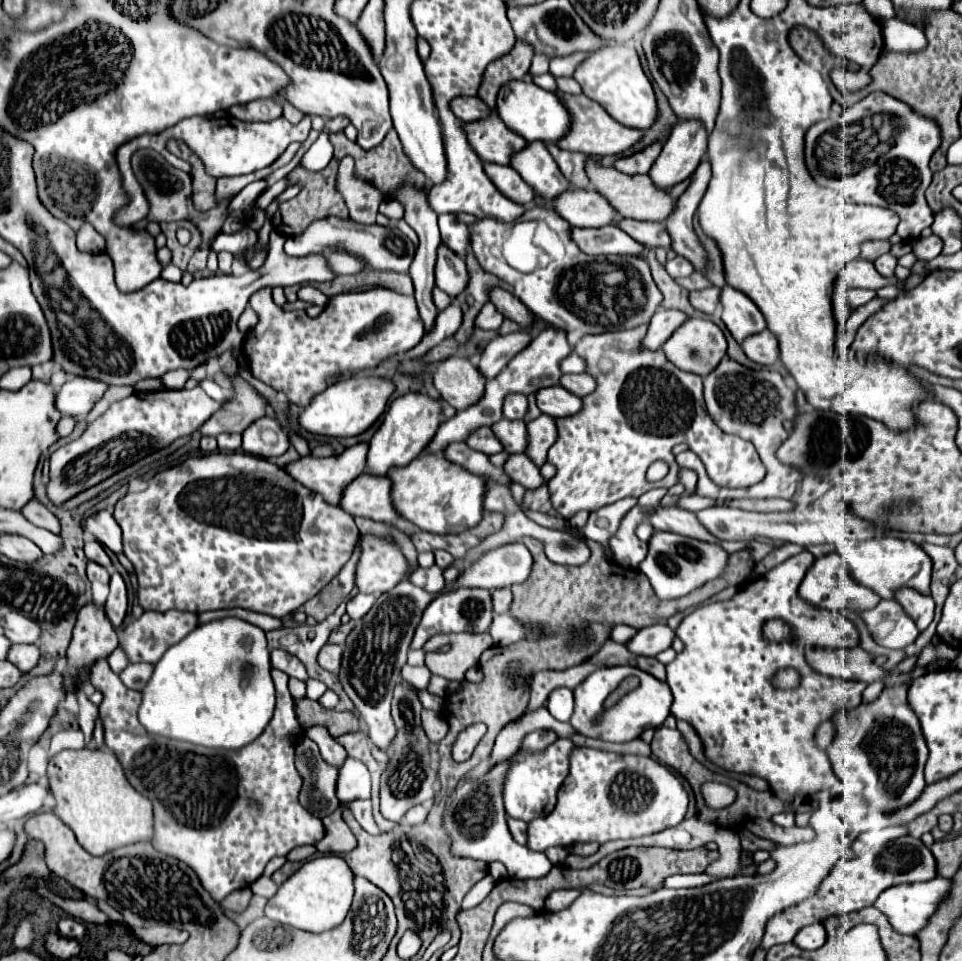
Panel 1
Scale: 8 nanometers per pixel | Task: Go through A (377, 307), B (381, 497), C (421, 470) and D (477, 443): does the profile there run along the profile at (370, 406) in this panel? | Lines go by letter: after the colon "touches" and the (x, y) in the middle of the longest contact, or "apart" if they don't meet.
A: touches (325, 388)
B: apart
C: apart
D: apart

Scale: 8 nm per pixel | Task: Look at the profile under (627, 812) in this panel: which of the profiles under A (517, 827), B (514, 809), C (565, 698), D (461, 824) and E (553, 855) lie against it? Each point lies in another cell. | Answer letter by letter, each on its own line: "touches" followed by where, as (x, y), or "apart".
A: touches (526, 833)
B: touches (559, 788)
C: apart
D: touches (533, 850)
E: touches (557, 846)

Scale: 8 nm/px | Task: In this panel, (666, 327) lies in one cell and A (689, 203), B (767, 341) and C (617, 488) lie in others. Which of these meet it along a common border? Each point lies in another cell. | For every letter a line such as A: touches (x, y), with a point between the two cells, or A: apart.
A: apart
B: apart
C: touches (643, 338)

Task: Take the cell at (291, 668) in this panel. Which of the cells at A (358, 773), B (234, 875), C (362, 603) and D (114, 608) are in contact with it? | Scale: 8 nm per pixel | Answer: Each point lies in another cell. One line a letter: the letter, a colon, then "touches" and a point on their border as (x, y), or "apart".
A: apart
B: touches (282, 671)
C: apart
D: apart

